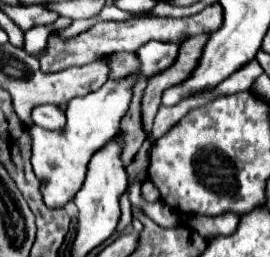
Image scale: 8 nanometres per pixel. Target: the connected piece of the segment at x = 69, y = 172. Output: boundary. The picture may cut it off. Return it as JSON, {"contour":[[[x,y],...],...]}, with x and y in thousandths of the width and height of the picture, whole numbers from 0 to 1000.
{"contour":[[[496,300],[393,315],[363,354],[259,385],[244,409],[252,479],[222,510],[178,510],[133,486],[104,494],[104,518],[119,525],[119,658],[148,704],[148,751],[170,805],[215,813],[274,774],[281,743],[311,712],[333,611],[437,518],[437,479],[474,432],[474,401],[489,377],[489,323]]]}

